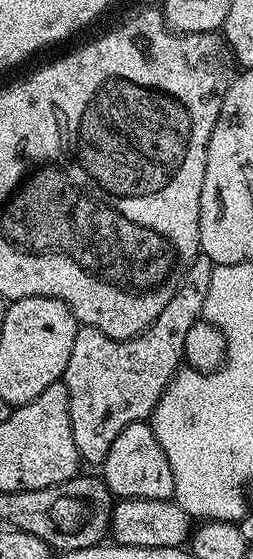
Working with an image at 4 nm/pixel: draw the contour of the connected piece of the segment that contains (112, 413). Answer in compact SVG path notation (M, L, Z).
M198 255L175 297L167 301L167 309L163 309L152 325L133 339L112 339L94 327L78 326L63 382L69 398L71 437L75 437L75 449L82 464L104 463L107 449L111 449L115 437L119 437L127 425L152 416L161 394L182 366L184 338L202 318L214 266L208 257Z

